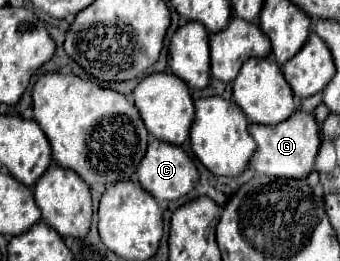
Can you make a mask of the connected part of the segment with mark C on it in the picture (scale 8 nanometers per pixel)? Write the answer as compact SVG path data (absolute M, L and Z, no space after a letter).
M161 140L149 142L145 156L141 164L137 166L137 176L139 176L139 184L157 200L177 200L185 196L187 192L191 192L199 180L199 172L193 160L189 158L189 154L183 148L169 142L161 142Z

